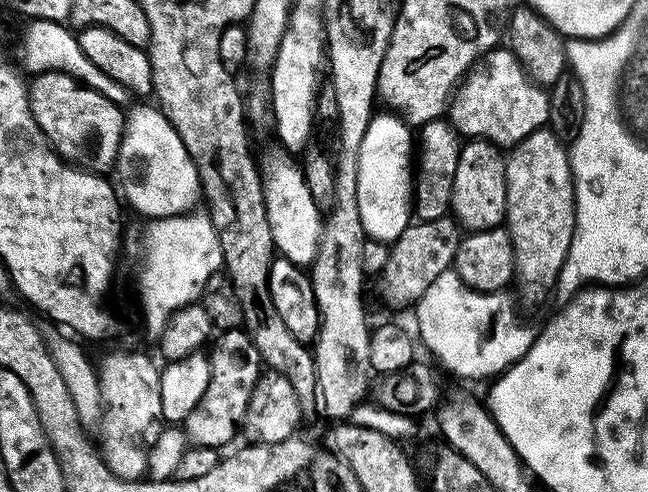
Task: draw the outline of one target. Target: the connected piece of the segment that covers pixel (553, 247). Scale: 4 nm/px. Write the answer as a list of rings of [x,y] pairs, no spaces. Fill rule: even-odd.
[[[551,127],[530,134],[507,153],[506,227],[516,255],[515,279],[520,280],[520,296],[528,304],[540,304],[556,287],[556,279],[568,261],[570,242],[576,229],[576,191],[572,181],[572,161],[565,141]]]

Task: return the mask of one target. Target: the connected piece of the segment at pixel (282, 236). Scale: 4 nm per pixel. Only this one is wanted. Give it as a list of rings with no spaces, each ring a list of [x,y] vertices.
[[[279,151],[270,153],[268,165],[262,168],[266,218],[270,218],[272,242],[275,251],[283,259],[297,266],[308,266],[315,259],[319,248],[322,211],[311,197],[301,165],[297,161],[295,164],[292,161],[295,159],[287,151]]]

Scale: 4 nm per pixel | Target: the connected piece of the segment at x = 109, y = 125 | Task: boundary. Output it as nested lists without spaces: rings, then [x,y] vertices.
[[[65,72],[33,75],[28,86],[28,101],[34,122],[38,122],[42,134],[61,160],[97,174],[108,174],[115,169],[124,134],[125,113],[121,105],[79,84]]]

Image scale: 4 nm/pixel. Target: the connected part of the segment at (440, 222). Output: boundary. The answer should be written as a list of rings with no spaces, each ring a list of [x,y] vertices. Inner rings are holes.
[[[451,215],[443,216],[432,221],[417,221],[411,223],[406,230],[393,241],[388,253],[387,264],[380,271],[380,278],[383,284],[388,288],[388,304],[392,308],[411,307],[415,302],[420,300],[422,294],[429,289],[438,275],[449,271],[456,259],[457,248],[462,239],[462,230],[456,223],[455,217]]]

